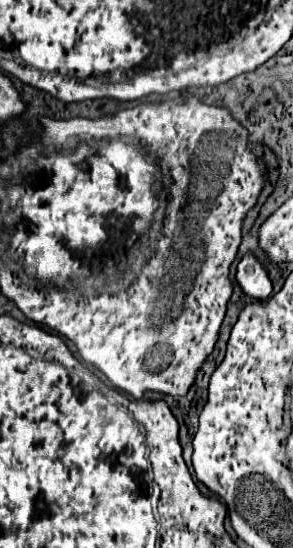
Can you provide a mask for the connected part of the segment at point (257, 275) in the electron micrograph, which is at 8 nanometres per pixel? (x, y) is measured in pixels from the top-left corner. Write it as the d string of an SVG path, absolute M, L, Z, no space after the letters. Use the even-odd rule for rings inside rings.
M249 252L243 256L243 260L237 266L237 282L243 288L245 294L257 298L257 300L267 300L267 296L273 290L271 278L267 268L259 262L259 258Z

